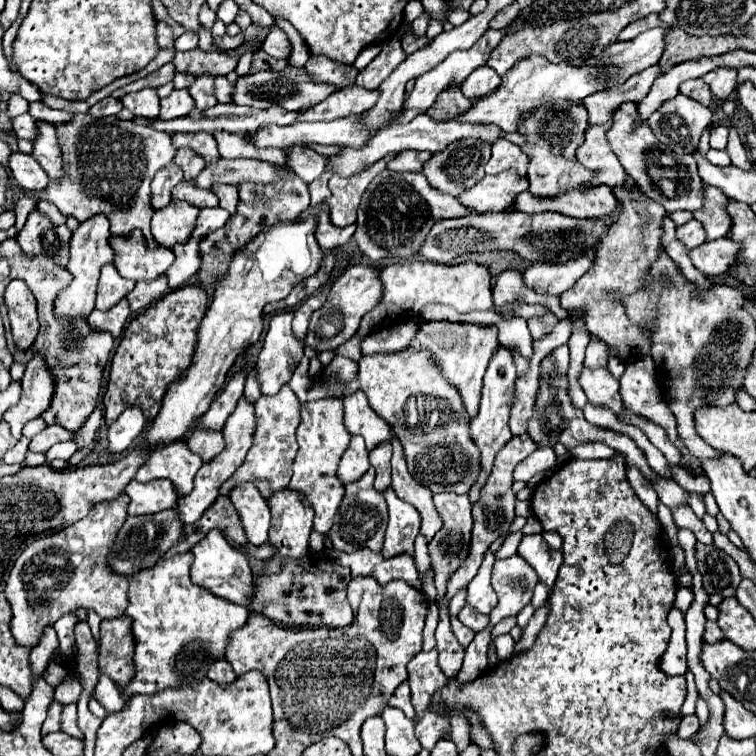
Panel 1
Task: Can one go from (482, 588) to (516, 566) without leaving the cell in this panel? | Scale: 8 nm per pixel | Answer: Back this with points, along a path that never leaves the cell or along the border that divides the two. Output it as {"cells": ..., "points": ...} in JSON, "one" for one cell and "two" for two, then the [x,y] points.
{"cells":"two","points":[[489,615],[498,604],[498,596],[491,582],[495,560]]}

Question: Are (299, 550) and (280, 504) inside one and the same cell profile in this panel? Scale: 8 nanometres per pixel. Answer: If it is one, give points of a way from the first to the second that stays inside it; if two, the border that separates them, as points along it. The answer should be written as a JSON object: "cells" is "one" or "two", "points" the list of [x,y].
{"cells":"one","points":[[295,506]]}

